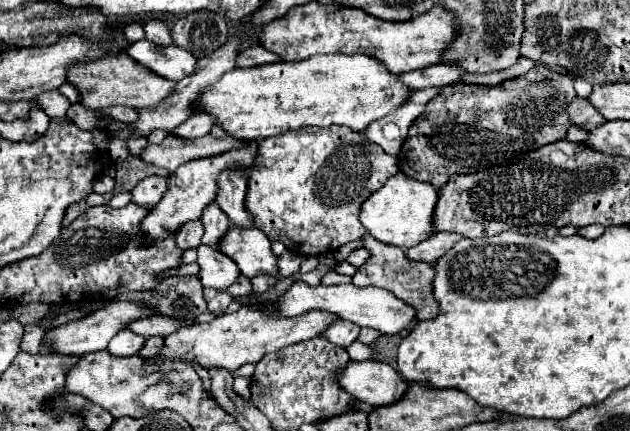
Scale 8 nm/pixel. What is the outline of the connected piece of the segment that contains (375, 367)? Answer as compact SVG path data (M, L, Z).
M350 360L338 382L354 398L376 408L396 404L408 390L408 382L404 382L392 366L376 360Z

